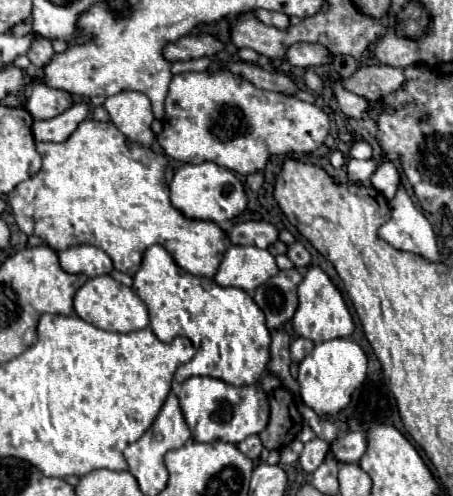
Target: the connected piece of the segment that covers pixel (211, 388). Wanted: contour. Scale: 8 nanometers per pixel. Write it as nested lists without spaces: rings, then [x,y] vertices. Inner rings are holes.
[[[188,378],[182,384],[178,398],[186,424],[196,442],[224,440],[238,444],[252,434],[260,434],[268,424],[268,400],[260,384],[236,388],[216,378]]]

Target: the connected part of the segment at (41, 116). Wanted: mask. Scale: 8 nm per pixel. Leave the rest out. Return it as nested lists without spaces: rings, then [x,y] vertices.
[[[34,84],[26,102],[26,110],[32,114],[34,120],[48,120],[68,110],[72,102],[72,94],[64,90],[50,88],[46,84]]]

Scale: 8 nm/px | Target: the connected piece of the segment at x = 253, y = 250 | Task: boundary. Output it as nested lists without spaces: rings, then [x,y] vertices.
[[[228,246],[214,280],[220,286],[236,286],[252,294],[278,272],[274,256],[256,246]]]

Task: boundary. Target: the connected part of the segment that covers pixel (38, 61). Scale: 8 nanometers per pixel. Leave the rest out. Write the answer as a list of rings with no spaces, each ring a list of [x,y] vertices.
[[[38,38],[34,40],[30,52],[28,52],[28,58],[30,62],[36,66],[36,70],[44,70],[48,64],[50,64],[50,58],[54,56],[54,50],[52,50],[52,42],[46,40],[46,38]]]

